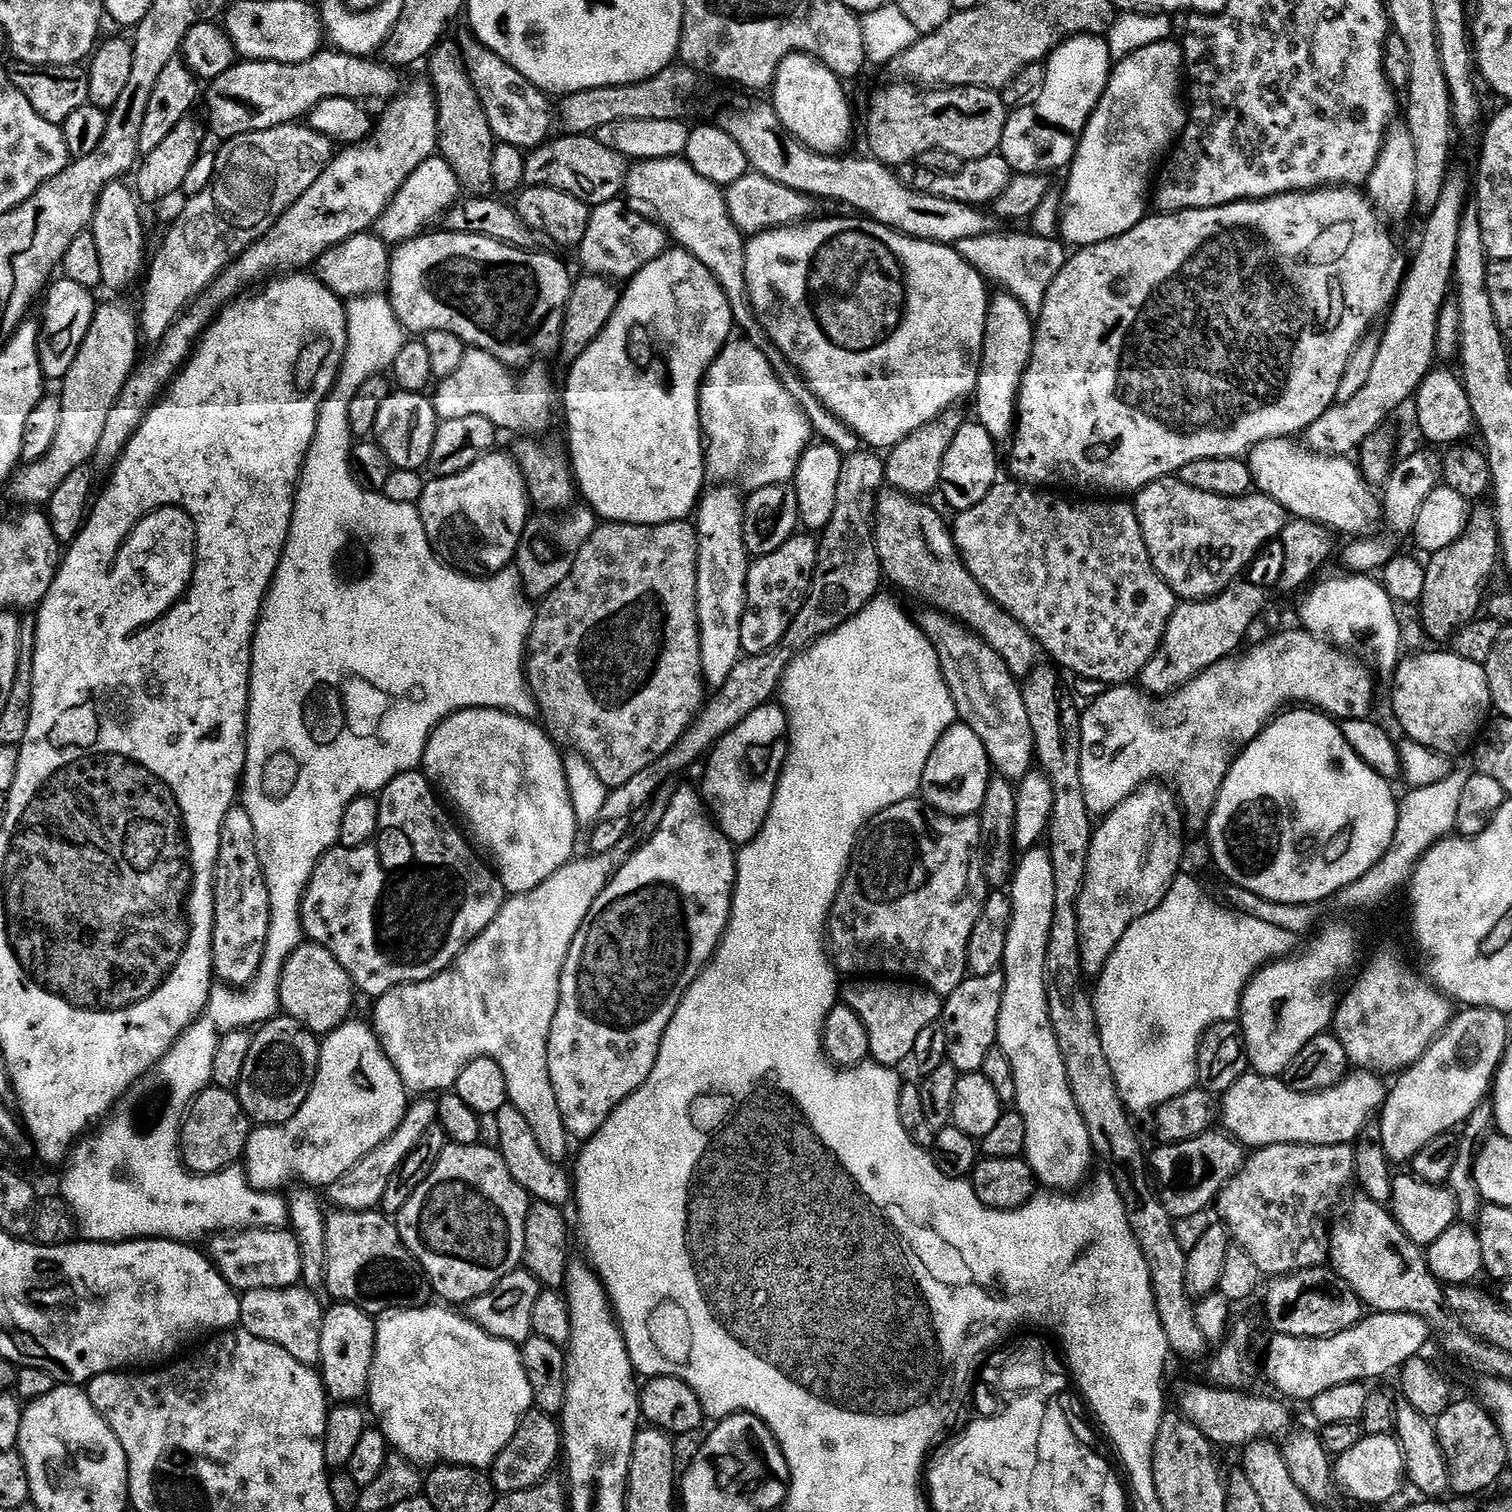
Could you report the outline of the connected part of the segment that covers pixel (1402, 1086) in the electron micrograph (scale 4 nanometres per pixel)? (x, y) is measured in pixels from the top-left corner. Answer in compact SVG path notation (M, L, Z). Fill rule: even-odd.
M1472 1056L1474 1060L1474 1066L1472 1068L1456 1068L1456 1064L1452 1064L1454 1068L1446 1068L1446 1066L1422 1066L1422 1070L1416 1074L1418 1070L1417 1064L1411 1064L1410 1067L1404 1069L1403 1072L1399 1073L1395 1077L1396 1085L1391 1085L1390 1091L1387 1093L1387 1096L1384 1099L1384 1107L1380 1109L1378 1113L1378 1125L1380 1128L1380 1142L1382 1147L1384 1147L1385 1154L1388 1157L1389 1161L1396 1162L1396 1160L1405 1160L1405 1162L1411 1162L1415 1156L1422 1150L1424 1146L1431 1142L1436 1136L1441 1136L1444 1133L1451 1133L1454 1128L1464 1126L1468 1123L1468 1119L1471 1118L1471 1114L1474 1113L1474 1110L1479 1108L1480 1104L1485 1103L1486 1097L1489 1095L1490 1089L1494 1082L1484 1082L1484 1072L1476 1072L1476 1058Z

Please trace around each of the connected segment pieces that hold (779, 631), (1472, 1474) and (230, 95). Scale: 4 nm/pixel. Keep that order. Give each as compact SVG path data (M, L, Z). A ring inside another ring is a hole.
M797 534L782 542L782 546L774 550L774 554L755 557L749 563L746 574L746 606L740 631L740 652L745 657L774 650L790 629L790 624L798 618L799 611L811 593L819 546L819 539L815 535Z
M1457 1399L1449 1405L1440 1417L1442 1417L1442 1424L1435 1424L1436 1434L1442 1434L1440 1446L1446 1446L1446 1450L1453 1452L1452 1461L1448 1463L1454 1464L1454 1470L1448 1470L1451 1491L1457 1497L1479 1497L1479 1492L1486 1491L1503 1474L1504 1467L1510 1460L1510 1453L1506 1450L1500 1428L1492 1419L1492 1413L1484 1407L1479 1399L1460 1401Z
M321 50L306 62L297 64L245 59L227 68L206 88L208 120L213 130L220 138L270 130L307 117L313 108L330 98L388 102L401 91L402 83L387 63L375 64L376 60L372 58L329 51Z

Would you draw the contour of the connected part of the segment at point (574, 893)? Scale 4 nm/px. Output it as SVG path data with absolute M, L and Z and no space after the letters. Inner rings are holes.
M573 858L563 864L557 872L550 874L550 878L546 878L546 882L542 882L542 886L517 896L509 895L494 922L490 922L484 933L442 973L443 979L476 980L476 984L404 984L379 997L370 1017L387 1063L398 1070L409 1093L440 1094L451 1089L464 1067L480 1056L489 1056L498 1062L498 1066L502 1066L502 1074L506 1074L509 1101L520 1111L522 1118L526 1118L530 1130L534 1130L534 1138L538 1138L542 1154L554 1162L564 1162L567 1158L570 1137L550 1082L548 1039L558 1010L560 979L570 946L610 879L609 873L604 873L600 865L603 863L591 859L578 860Z

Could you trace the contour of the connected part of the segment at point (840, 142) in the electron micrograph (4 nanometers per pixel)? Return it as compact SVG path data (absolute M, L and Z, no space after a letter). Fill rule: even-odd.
M797 54L794 56L787 56L786 59L778 66L778 70L776 71L775 81L770 89L770 103L773 108L776 109L776 113L778 114L778 118L780 119L780 124L783 126L785 133L789 137L795 138L800 141L804 147L810 149L811 152L819 152L821 156L831 156L835 157L837 154L843 153L840 152L844 147L848 144L848 139L852 136L852 108L848 105L848 96L844 93L845 85L842 83L839 76L835 76L830 69L828 69L825 64L823 64L820 60L816 59L815 56L805 56L803 54Z

